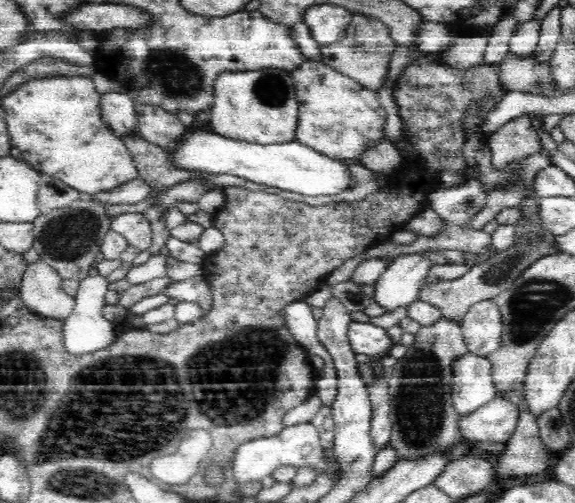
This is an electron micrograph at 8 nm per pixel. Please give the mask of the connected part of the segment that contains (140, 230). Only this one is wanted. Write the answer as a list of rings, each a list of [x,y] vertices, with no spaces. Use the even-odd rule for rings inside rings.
[[[120,213],[111,219],[111,229],[121,234],[128,246],[140,249],[140,254],[133,260],[131,267],[143,265],[151,257],[147,249],[152,242],[152,229],[142,213]]]

